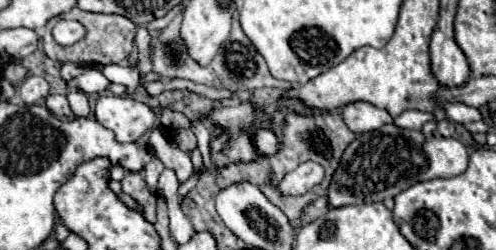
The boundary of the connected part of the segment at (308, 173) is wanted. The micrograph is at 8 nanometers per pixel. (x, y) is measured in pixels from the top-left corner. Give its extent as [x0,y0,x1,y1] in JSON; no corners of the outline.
[279,167,323,195]

